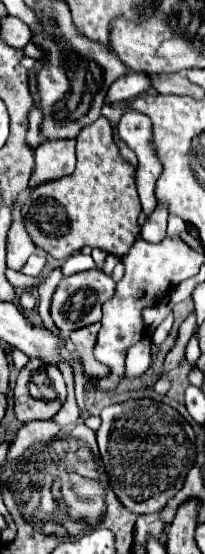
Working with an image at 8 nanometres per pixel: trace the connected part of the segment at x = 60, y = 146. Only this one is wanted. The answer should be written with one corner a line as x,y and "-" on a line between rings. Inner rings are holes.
75,138
71,140
45,140
35,148
35,170
29,186
69,176
75,170

